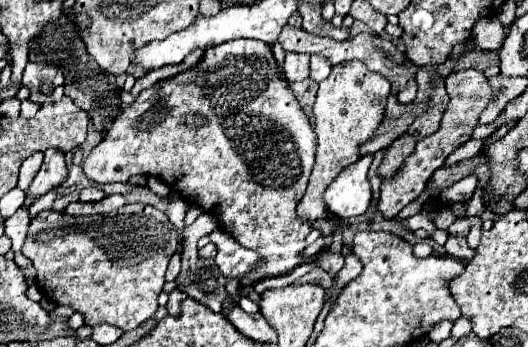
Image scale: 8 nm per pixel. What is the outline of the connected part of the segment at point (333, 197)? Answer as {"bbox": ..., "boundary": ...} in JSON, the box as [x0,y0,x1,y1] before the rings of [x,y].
{"bbox":[324,155,372,219],"boundary":[[[372,155],[360,157],[354,165],[342,171],[336,181],[332,181],[324,193],[326,207],[340,219],[350,219],[366,213],[372,199],[372,189],[368,181],[368,169],[372,165]]]}

